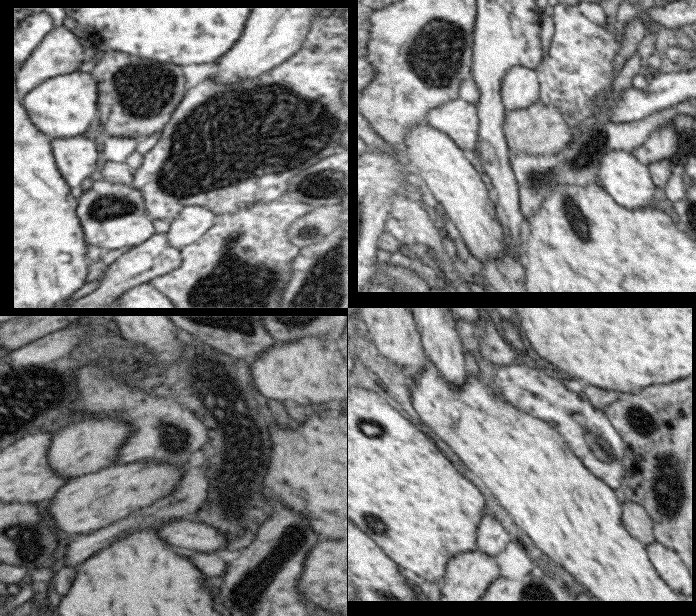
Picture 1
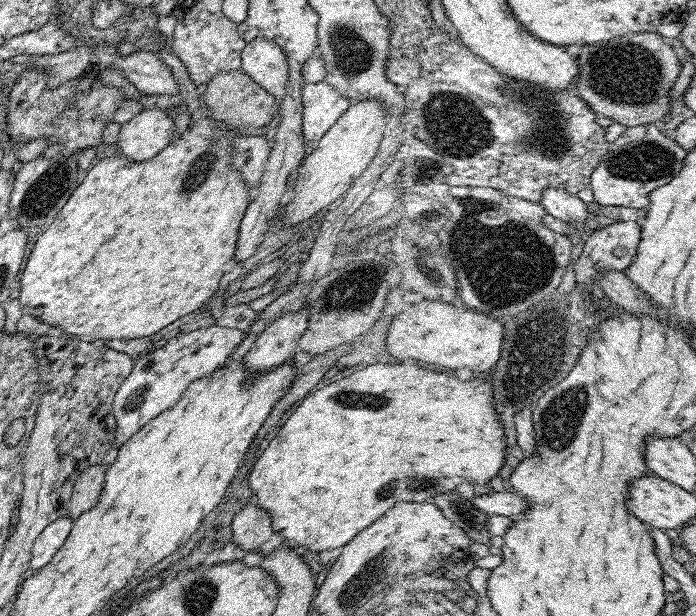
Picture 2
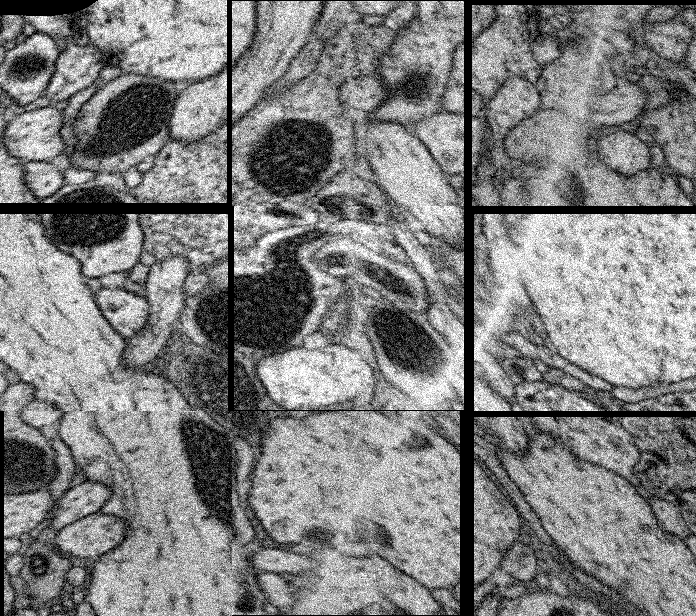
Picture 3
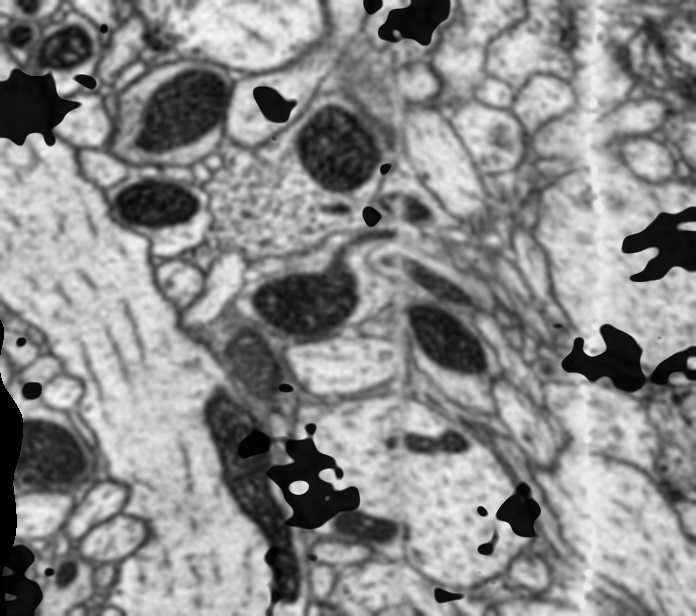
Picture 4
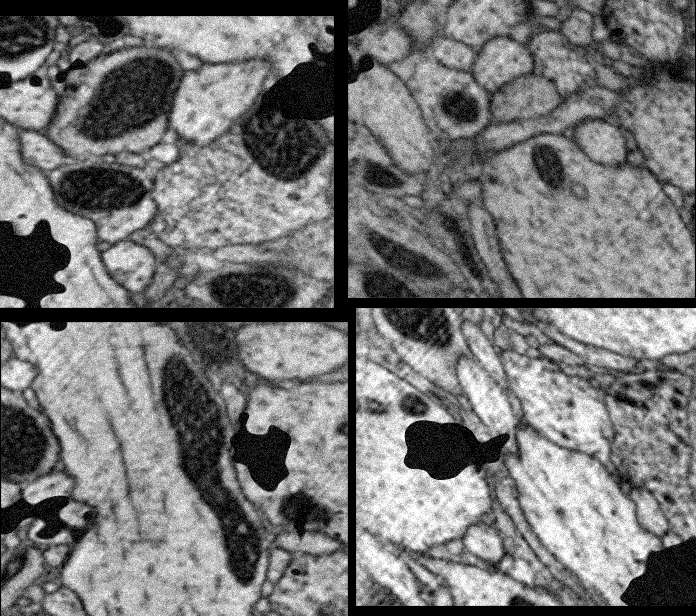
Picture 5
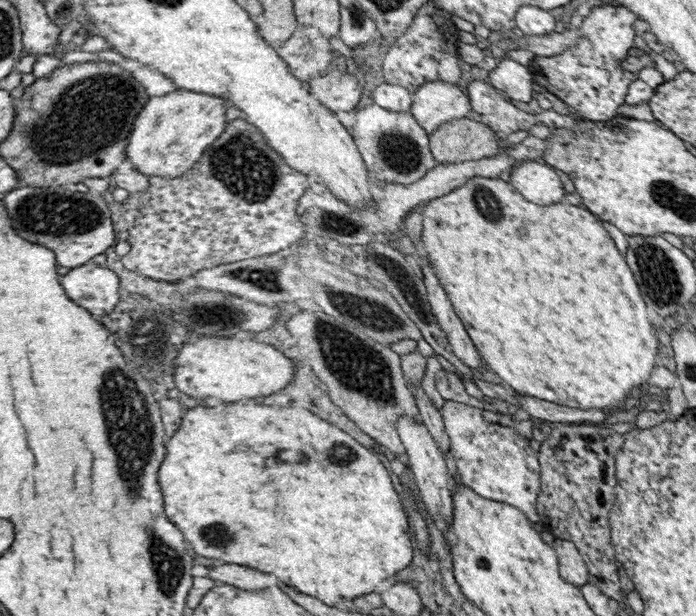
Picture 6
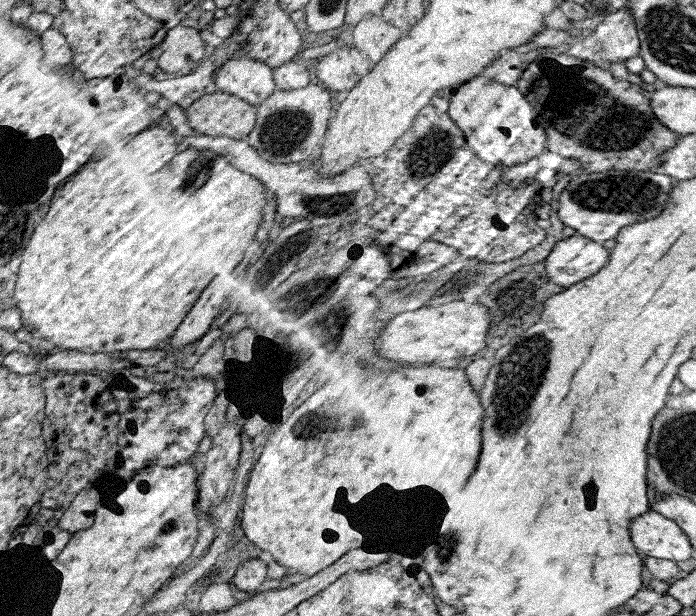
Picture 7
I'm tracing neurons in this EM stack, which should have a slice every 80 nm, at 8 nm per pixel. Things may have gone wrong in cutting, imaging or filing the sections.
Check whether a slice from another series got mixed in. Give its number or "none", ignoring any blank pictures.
none

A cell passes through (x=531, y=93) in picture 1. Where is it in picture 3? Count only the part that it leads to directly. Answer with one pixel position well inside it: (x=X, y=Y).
(x=516, y=101)

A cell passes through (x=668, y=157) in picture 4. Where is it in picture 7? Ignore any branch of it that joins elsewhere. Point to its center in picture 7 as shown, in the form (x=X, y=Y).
(x=150, y=149)

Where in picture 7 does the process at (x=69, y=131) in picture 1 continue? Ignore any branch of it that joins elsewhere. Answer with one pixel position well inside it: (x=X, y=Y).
(x=682, y=111)

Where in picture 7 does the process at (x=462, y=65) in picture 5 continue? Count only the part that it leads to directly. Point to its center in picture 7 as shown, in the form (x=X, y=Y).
(x=292, y=75)

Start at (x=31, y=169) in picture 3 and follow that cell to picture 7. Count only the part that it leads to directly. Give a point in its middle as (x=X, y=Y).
(x=681, y=163)

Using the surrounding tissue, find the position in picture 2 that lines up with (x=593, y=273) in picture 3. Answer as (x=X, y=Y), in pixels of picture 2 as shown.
(x=174, y=244)

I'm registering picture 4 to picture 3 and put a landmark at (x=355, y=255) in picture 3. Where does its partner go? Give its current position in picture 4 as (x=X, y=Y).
(x=401, y=255)

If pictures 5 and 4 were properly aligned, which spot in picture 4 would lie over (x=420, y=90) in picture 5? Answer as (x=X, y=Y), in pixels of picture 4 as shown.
(x=458, y=123)

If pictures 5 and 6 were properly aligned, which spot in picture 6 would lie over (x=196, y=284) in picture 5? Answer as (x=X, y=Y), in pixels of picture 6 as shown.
(x=157, y=307)

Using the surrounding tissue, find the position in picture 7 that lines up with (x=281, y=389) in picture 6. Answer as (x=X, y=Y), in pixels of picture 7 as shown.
(x=376, y=362)

